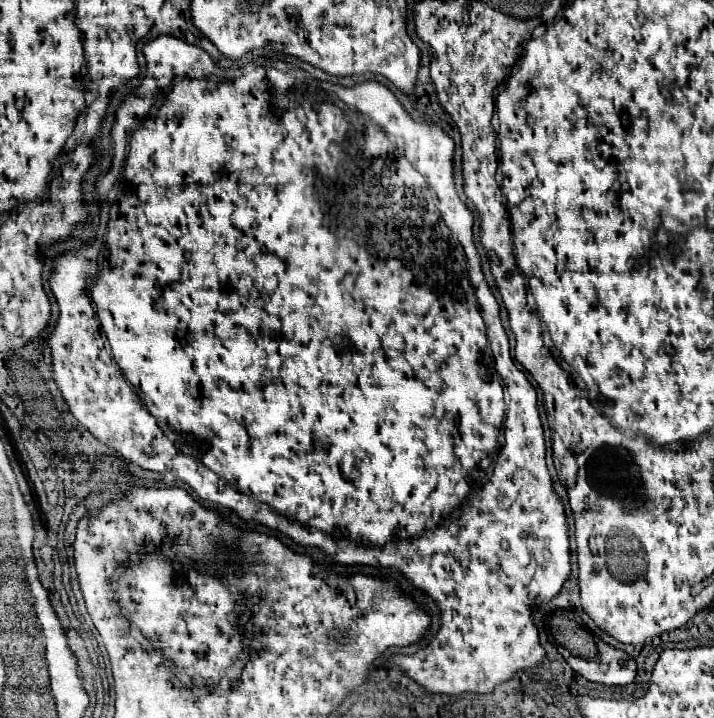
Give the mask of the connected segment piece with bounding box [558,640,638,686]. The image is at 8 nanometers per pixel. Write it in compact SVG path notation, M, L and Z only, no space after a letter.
M598 640L598 650L600 650L600 662L596 664L584 658L576 658L564 646L558 646L558 652L566 658L572 670L590 682L600 682L606 686L626 686L634 682L638 668L636 660L628 652L614 648L602 640Z

